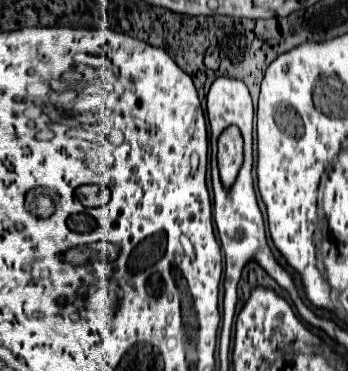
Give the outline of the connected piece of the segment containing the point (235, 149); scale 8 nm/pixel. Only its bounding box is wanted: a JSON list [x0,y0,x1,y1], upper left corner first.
[218,126,242,188]

